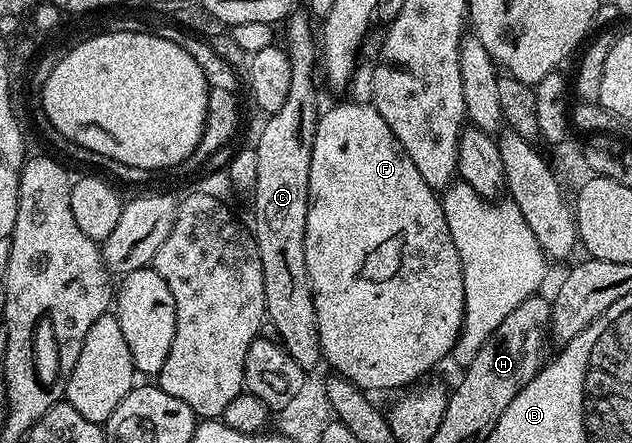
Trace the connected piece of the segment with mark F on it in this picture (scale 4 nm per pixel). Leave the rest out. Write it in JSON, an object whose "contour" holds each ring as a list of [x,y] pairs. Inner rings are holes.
{"contour":[[[348,101],[333,107],[330,111],[322,110],[315,129],[315,145],[311,149],[311,177],[309,178],[309,208],[307,209],[307,229],[305,230],[305,256],[309,284],[313,290],[313,304],[317,318],[319,345],[324,362],[330,363],[338,376],[353,382],[366,393],[373,391],[393,391],[408,388],[425,375],[436,363],[450,358],[461,326],[465,321],[465,290],[463,289],[463,265],[455,241],[451,241],[451,229],[447,229],[447,217],[443,217],[441,200],[438,192],[423,181],[415,161],[407,157],[403,145],[391,133],[387,121],[379,117],[376,107],[365,101]]]}

